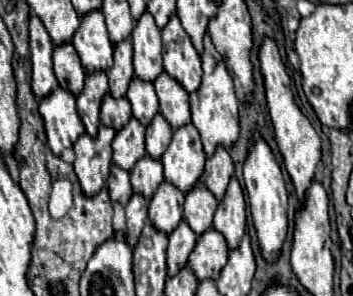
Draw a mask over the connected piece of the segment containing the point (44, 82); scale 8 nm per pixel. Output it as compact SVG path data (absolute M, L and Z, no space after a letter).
M37 16L31 18L29 36L31 36L31 66L33 66L31 90L41 100L41 96L49 96L49 92L53 92L53 88L59 86L53 74L53 42Z

